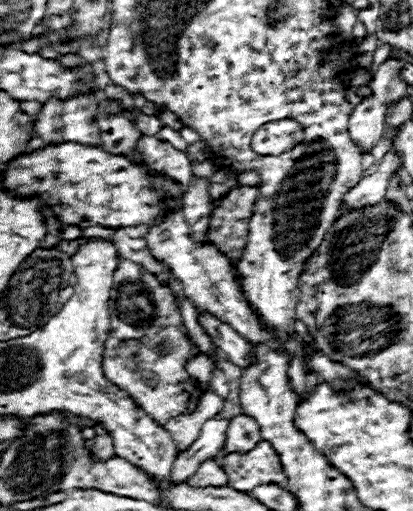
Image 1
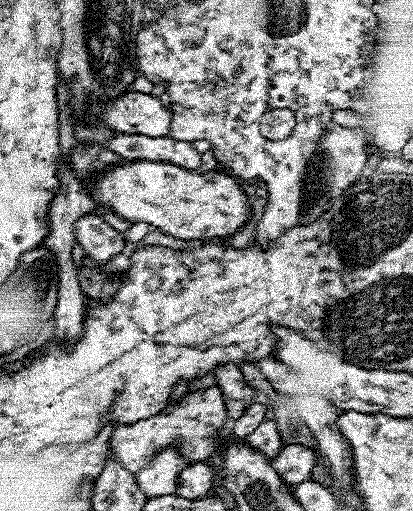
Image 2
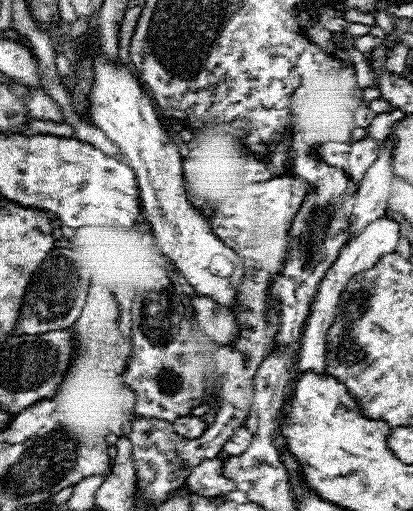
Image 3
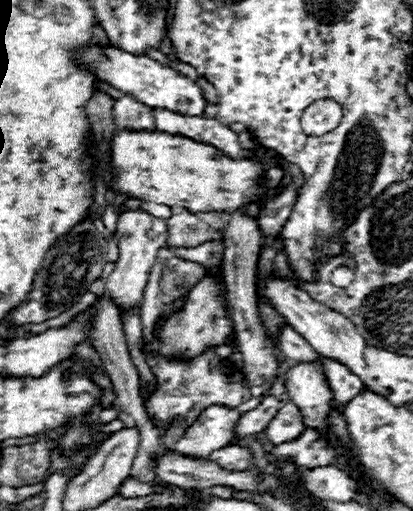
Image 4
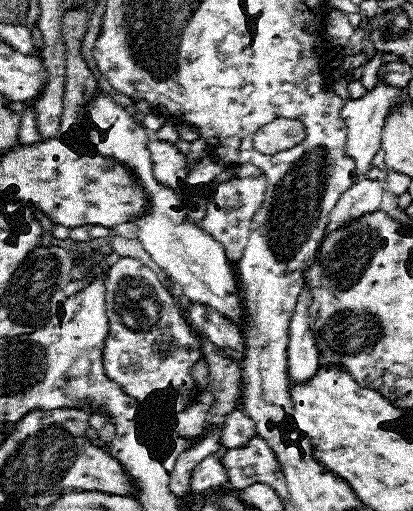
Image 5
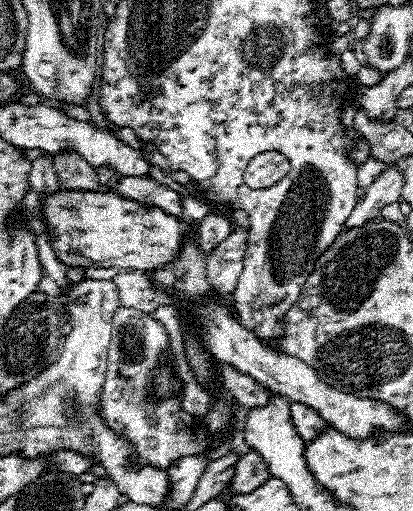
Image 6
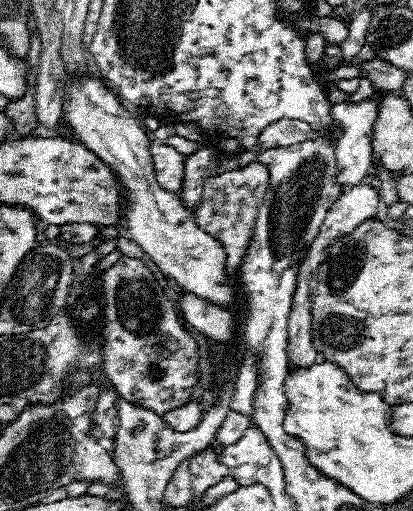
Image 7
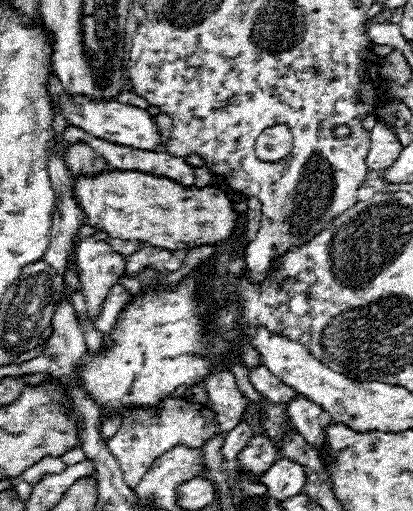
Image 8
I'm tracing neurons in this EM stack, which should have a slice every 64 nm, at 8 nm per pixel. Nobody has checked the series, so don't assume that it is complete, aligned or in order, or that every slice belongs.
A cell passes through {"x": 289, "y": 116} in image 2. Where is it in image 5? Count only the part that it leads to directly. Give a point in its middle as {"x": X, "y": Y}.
{"x": 282, "y": 134}

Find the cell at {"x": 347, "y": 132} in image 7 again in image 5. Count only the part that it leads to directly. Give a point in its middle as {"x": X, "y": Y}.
{"x": 365, "y": 118}

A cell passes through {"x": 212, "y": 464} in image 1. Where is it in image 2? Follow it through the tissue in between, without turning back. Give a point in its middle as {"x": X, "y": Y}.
{"x": 195, "y": 482}

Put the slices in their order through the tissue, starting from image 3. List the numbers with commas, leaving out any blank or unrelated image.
3, 7, 5, 1, 6, 4, 8, 2

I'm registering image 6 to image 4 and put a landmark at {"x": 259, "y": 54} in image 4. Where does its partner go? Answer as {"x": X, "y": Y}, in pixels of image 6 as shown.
{"x": 197, "y": 109}

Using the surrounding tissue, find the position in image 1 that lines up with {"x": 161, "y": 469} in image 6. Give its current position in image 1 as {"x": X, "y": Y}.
{"x": 158, "y": 430}

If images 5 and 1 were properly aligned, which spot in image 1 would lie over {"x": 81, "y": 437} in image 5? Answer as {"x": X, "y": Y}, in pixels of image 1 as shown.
{"x": 81, "y": 437}

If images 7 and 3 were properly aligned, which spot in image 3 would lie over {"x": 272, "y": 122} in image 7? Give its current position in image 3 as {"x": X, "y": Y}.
{"x": 304, "y": 141}

